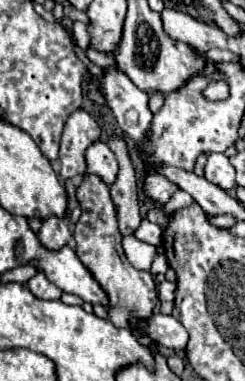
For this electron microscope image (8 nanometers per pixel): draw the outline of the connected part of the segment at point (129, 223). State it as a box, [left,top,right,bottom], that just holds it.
[108,135,142,235]

